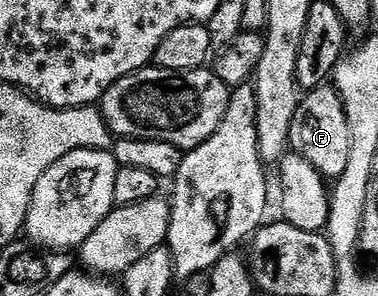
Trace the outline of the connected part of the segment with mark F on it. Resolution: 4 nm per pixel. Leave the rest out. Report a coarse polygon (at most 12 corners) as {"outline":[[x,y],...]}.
{"outline":[[334,86],[299,98],[289,150],[327,181],[344,173],[350,130]]}

